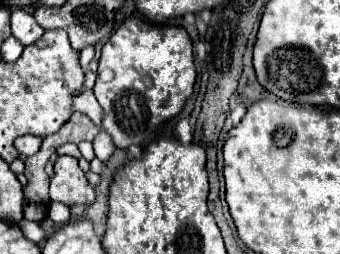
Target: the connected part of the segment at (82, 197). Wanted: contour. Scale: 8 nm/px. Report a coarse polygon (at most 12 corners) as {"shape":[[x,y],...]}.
{"shape":[[58,157],[50,179],[56,203],[90,205],[76,157]]}

